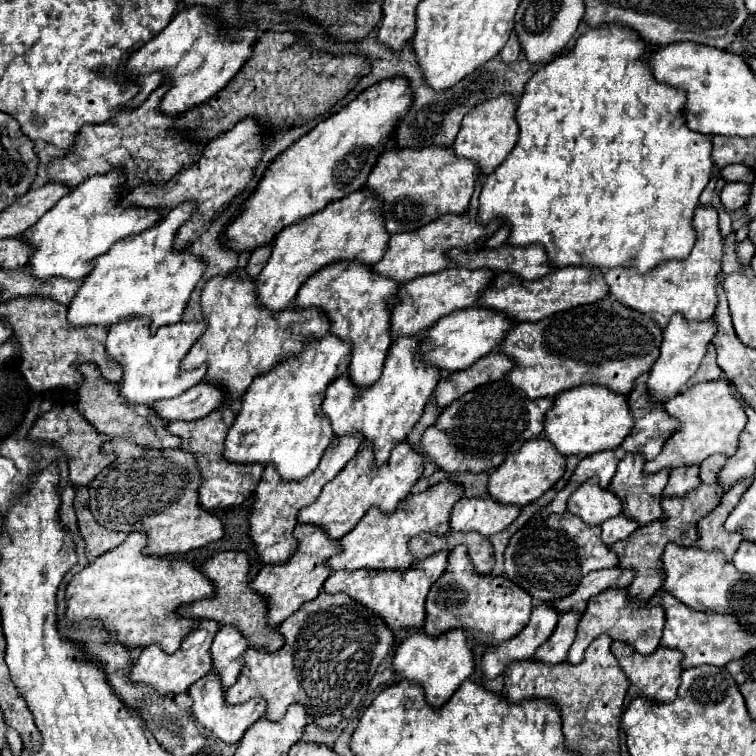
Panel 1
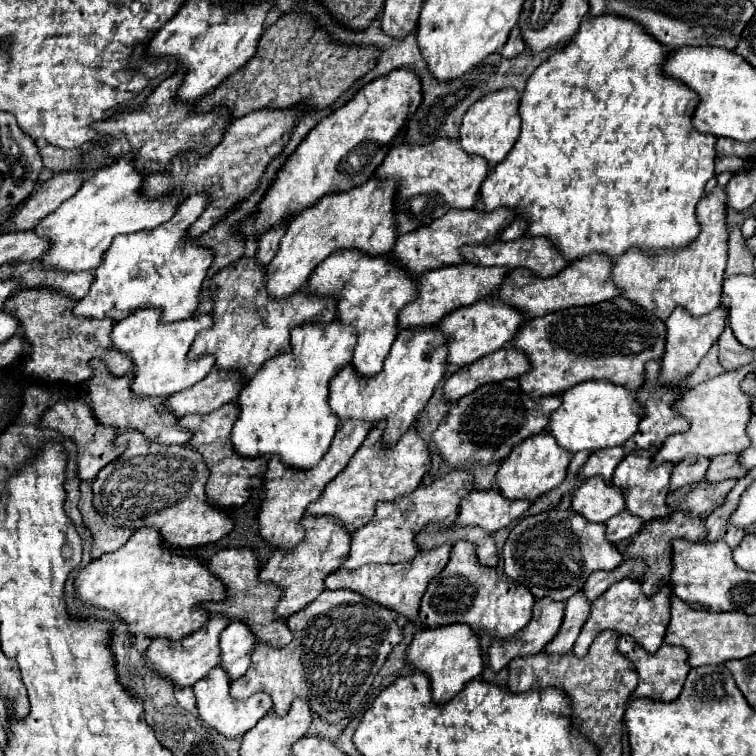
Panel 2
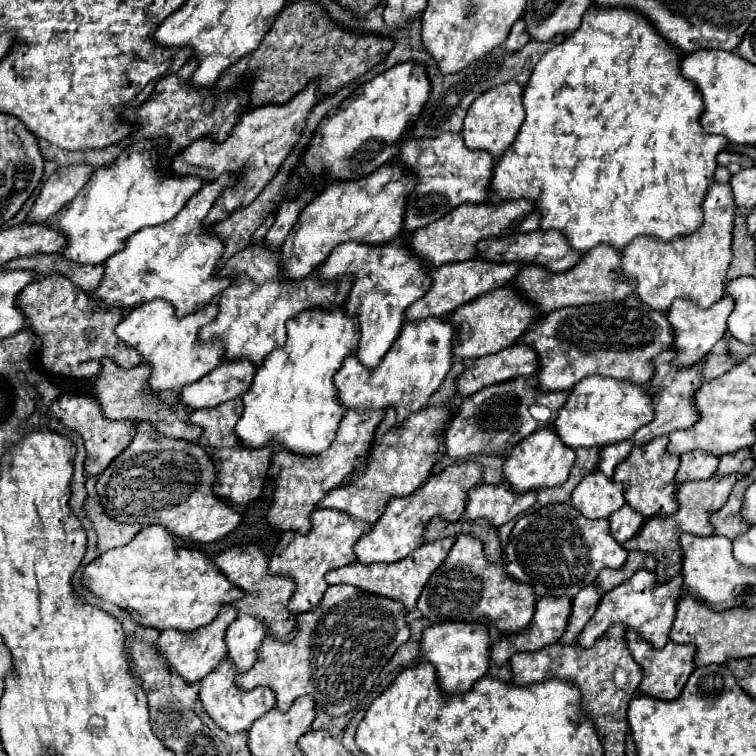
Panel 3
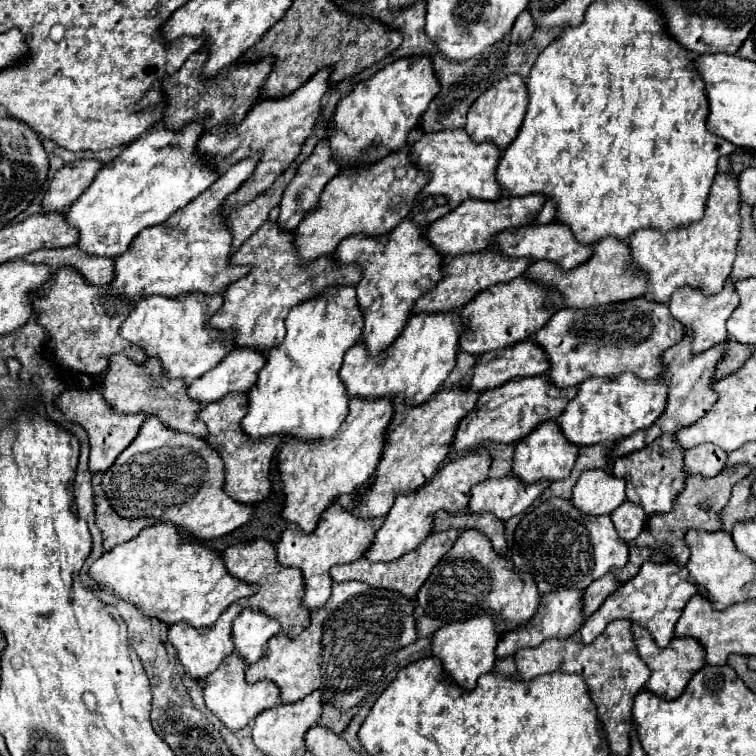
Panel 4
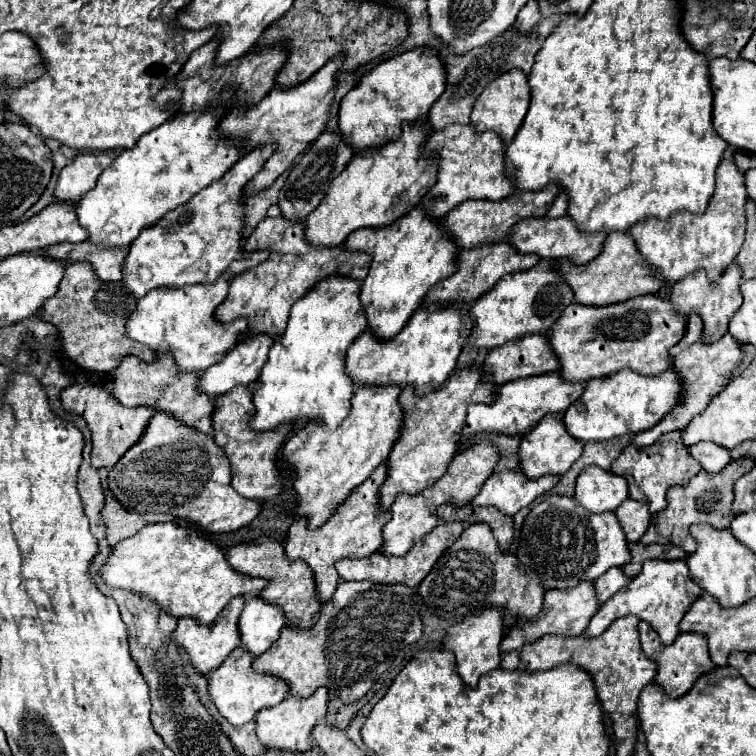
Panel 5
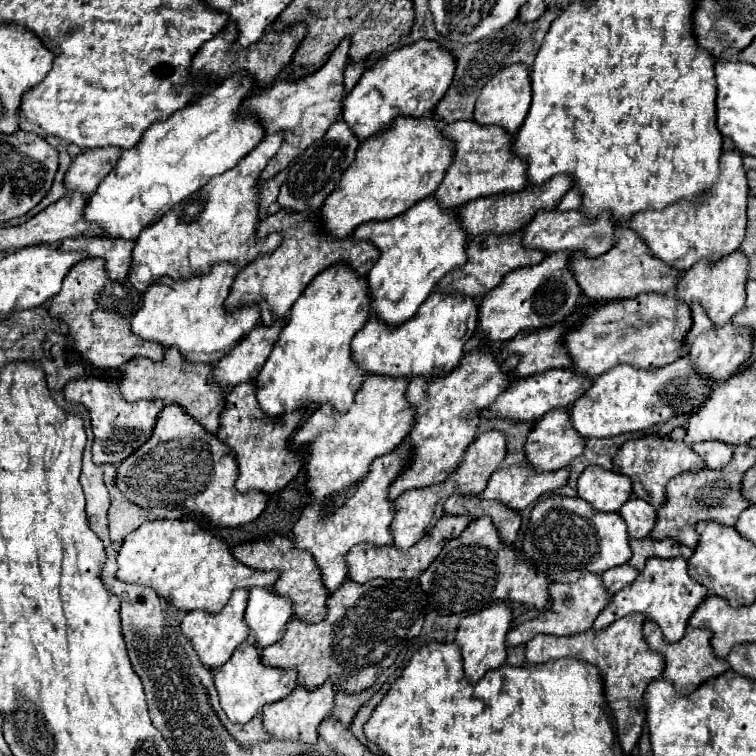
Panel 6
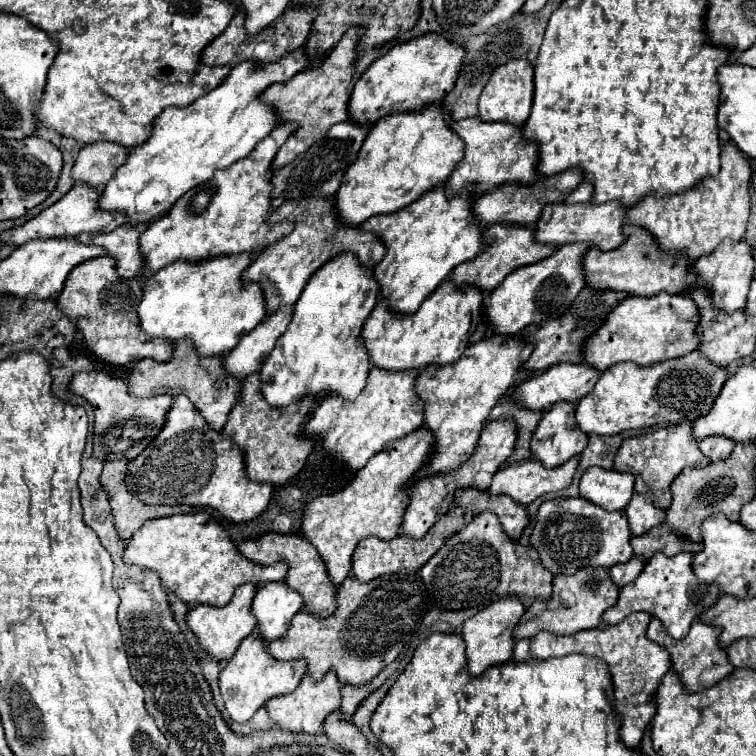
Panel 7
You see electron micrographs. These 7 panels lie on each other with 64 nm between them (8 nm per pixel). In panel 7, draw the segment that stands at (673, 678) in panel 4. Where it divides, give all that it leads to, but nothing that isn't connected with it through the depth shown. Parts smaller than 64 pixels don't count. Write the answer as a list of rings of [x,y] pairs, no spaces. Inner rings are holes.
[[[652,618],[652,622],[648,624],[648,630],[646,630],[646,636],[670,654],[670,662],[672,662],[670,670],[682,680],[682,684],[688,692],[706,690],[734,670],[734,666],[726,658],[726,650],[718,644],[718,634],[720,634],[720,628],[702,624],[698,620],[692,624],[688,636],[682,638],[682,640],[672,640],[672,636],[666,634],[666,628],[662,626],[662,622],[654,620],[654,618]]]

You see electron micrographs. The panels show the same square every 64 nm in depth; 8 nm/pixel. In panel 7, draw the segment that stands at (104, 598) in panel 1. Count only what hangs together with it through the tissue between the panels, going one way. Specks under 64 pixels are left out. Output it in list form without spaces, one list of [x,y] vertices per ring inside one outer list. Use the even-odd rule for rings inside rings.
[[[192,512],[192,514],[178,514],[170,518],[158,518],[146,522],[126,546],[122,554],[124,564],[138,566],[142,570],[152,570],[158,574],[162,586],[172,592],[182,602],[196,606],[224,606],[230,602],[234,590],[240,584],[270,584],[280,582],[286,576],[286,564],[262,566],[244,560],[236,552],[228,532],[206,512]]]

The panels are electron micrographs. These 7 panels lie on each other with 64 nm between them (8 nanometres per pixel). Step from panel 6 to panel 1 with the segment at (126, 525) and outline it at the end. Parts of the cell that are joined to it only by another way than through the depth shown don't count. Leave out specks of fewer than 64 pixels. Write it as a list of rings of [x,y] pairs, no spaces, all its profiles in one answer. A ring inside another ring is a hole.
[[[76,488],[74,512],[78,518],[78,530],[86,544],[86,560],[94,562],[100,554],[120,546],[128,534],[100,528],[100,524],[96,524],[94,516],[90,516],[86,504],[88,504],[88,488]]]

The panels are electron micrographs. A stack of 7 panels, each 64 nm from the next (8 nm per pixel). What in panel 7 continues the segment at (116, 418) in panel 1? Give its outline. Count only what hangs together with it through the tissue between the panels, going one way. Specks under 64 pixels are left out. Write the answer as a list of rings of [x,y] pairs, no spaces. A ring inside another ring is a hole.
[[[174,344],[174,352],[168,362],[154,362],[150,358],[138,360],[128,378],[128,394],[138,398],[148,398],[158,394],[168,394],[176,398],[184,394],[196,406],[200,416],[204,416],[208,426],[214,430],[224,428],[226,416],[232,410],[232,404],[236,404],[236,392],[240,392],[240,382],[224,372],[222,358],[196,360],[196,356],[188,352],[188,344]]]

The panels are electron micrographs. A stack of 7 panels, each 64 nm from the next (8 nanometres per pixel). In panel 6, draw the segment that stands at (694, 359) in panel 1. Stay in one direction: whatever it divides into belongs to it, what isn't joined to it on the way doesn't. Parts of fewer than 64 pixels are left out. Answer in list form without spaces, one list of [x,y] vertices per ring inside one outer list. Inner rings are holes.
[[[736,250],[732,256],[728,256],[728,260],[720,260],[720,264],[716,264],[716,268],[708,268],[708,264],[704,264],[700,260],[700,264],[696,264],[696,268],[684,272],[684,276],[680,276],[678,284],[676,284],[676,298],[684,304],[694,304],[698,302],[706,314],[710,316],[712,324],[716,328],[728,324],[728,320],[744,306],[746,300],[746,266],[744,264],[744,256],[740,256],[740,250]]]

